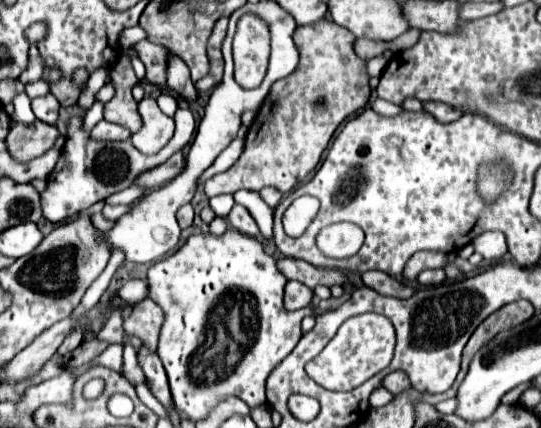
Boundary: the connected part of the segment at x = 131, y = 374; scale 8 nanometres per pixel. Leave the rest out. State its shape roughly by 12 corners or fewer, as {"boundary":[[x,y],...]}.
{"boundary":[[131,342],[124,346],[123,374],[131,384],[141,384],[145,374],[137,364]]}

